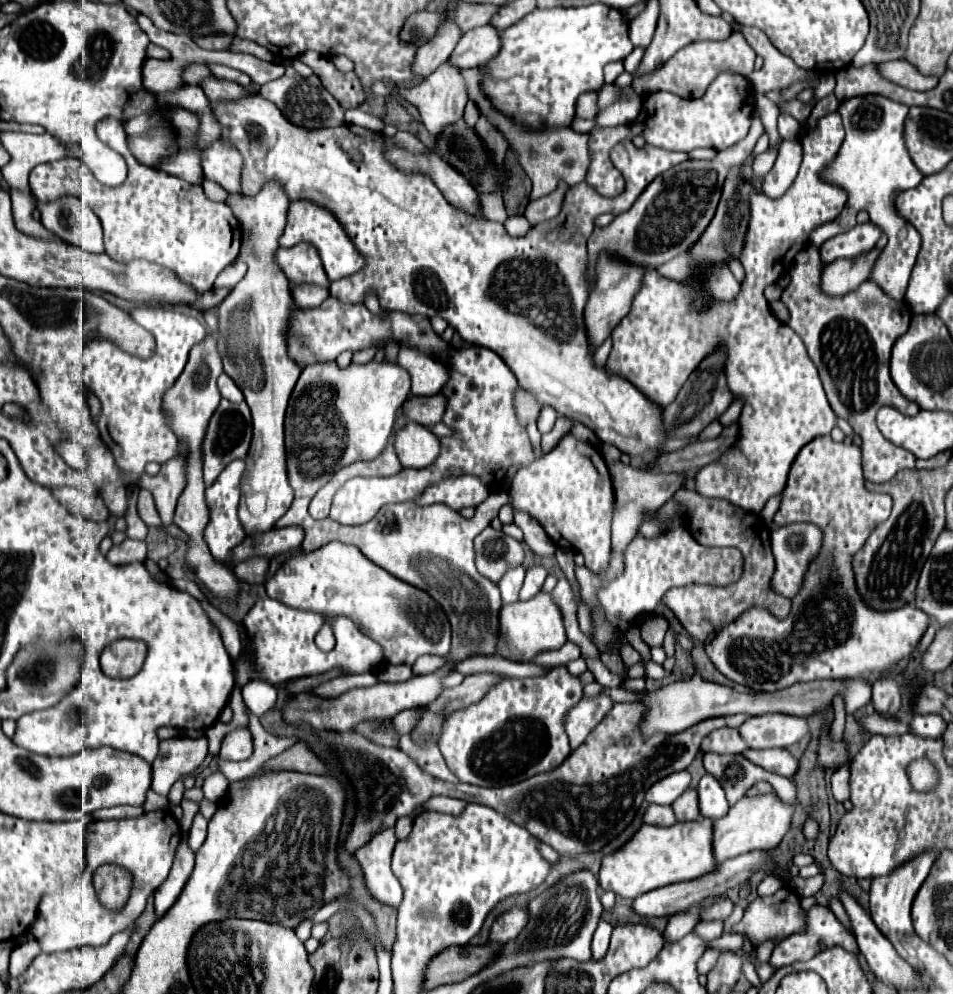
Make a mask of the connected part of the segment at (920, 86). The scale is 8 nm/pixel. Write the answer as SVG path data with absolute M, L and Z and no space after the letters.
M897 59L897 61L885 61L881 65L877 65L877 71L889 79L891 83L895 85L901 85L901 87L907 87L907 89L913 89L913 91L929 91L937 85L937 77L925 77L921 73L917 73L917 69L909 63L905 63L903 59Z

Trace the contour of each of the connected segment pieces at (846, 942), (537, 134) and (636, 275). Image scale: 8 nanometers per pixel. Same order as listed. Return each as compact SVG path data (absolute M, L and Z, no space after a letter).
M815 905L807 911L807 929L803 933L795 933L783 939L771 955L773 967L791 965L795 961L809 961L821 949L829 947L849 947L849 951L857 953L855 937L839 923L829 907Z
M503 119L501 123L505 127L499 129L499 133L505 137L511 151L517 155L519 165L533 181L531 199L549 195L559 185L557 181L565 181L567 185L573 187L585 179L585 173L589 169L589 133L579 133L573 131L571 127L551 127L545 131L531 131L527 127L513 125Z
M607 255L599 257L597 285L591 289L589 301L585 305L585 325L587 325L587 333L589 333L589 349L595 351L597 347L601 347L601 343L611 335L613 327L617 327L619 321L629 313L633 295L637 293L643 275L645 275L643 267L635 267L621 259L611 259Z

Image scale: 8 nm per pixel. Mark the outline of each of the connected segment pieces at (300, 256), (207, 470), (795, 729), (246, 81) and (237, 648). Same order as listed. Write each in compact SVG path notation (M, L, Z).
M305 241L289 249L279 247L277 263L291 283L317 283L329 287L329 279L325 275L317 249Z
M223 399L215 409L213 417L209 419L209 429L205 431L205 441L201 449L205 487L209 487L233 459L245 459L249 443L251 443L251 413L247 403L231 403Z
M767 713L749 717L737 731L749 749L789 747L807 735L807 721L795 715Z
M209 65L209 67L211 67L211 71L213 71L213 75L217 75L219 79L229 79L229 81L239 83L239 85L243 85L243 87L251 85L251 79L249 79L245 73L237 71L237 69L223 67L223 65Z
M203 601L201 605L203 605L203 609L209 613L209 617L217 623L217 627L221 629L223 644L229 656L231 658L239 657L242 649L239 625L229 617L225 617L221 611L217 611L217 609L215 609L213 605L209 605L207 601Z

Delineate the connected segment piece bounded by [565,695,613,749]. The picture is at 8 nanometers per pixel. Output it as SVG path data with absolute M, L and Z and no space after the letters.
M597 695L597 697L591 697L591 699L583 697L569 711L565 731L569 735L571 749L577 749L585 741L589 731L607 715L611 705L613 705L613 701L607 695Z

